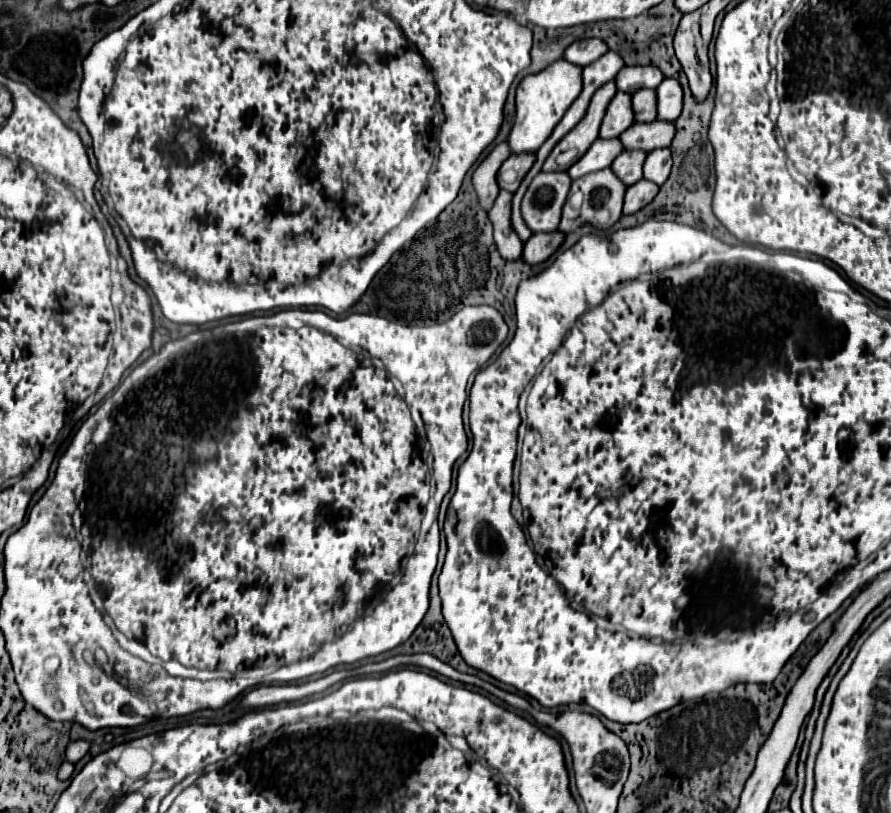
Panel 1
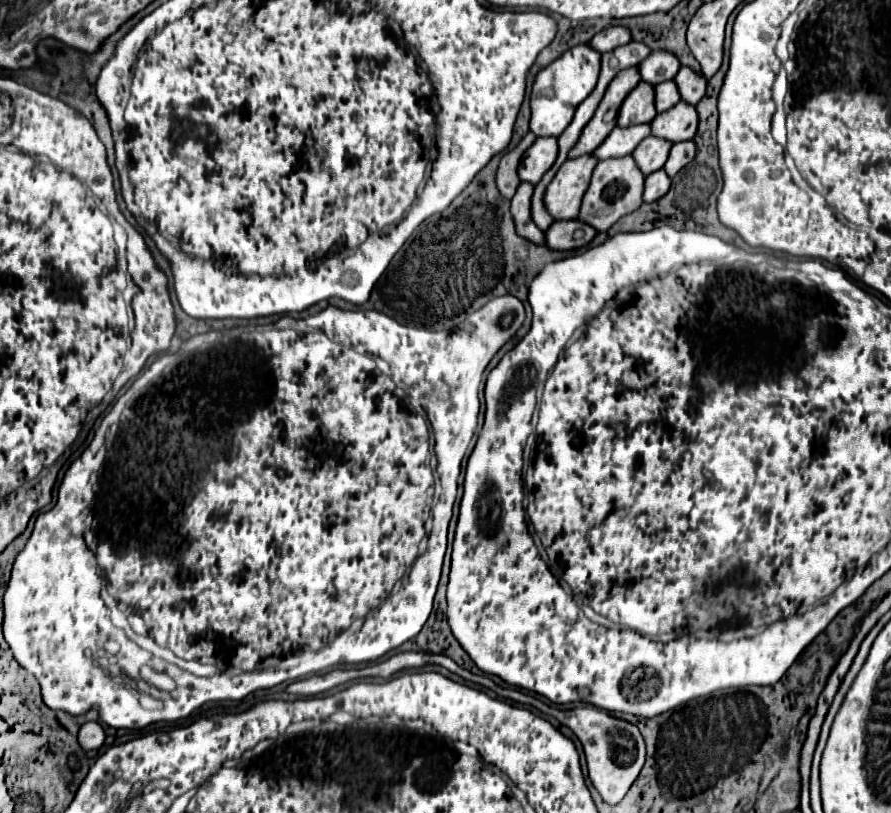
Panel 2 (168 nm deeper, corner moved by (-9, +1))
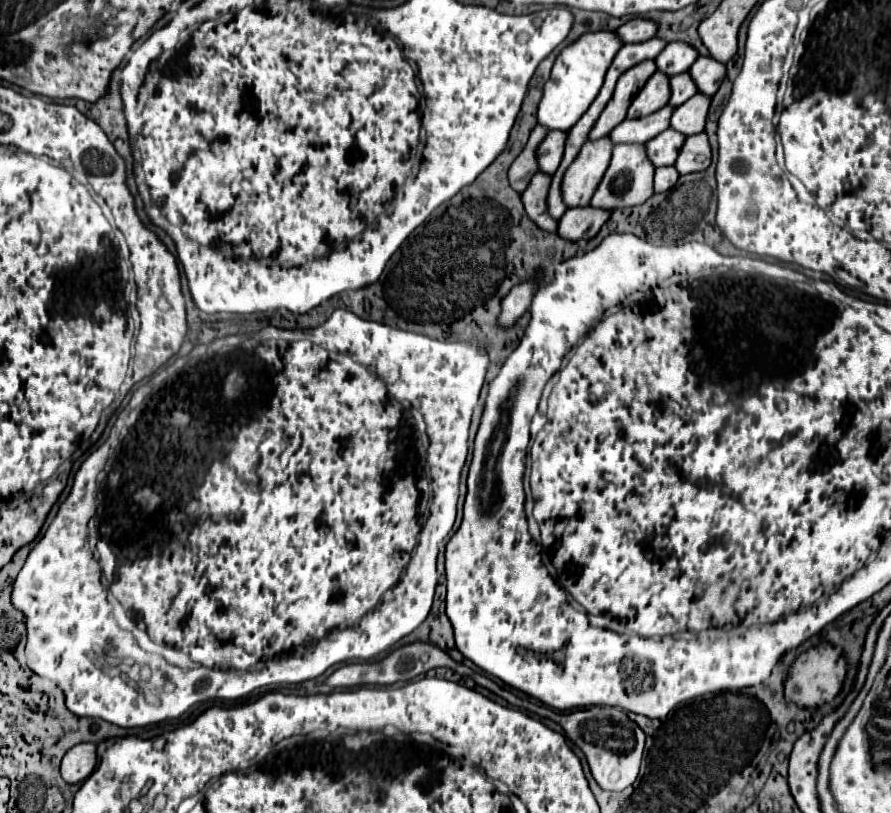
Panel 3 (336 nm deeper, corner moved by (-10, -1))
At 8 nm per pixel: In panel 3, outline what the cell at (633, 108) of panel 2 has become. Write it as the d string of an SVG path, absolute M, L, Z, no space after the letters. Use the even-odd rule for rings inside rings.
M656 72L650 76L650 80L644 84L644 88L638 92L638 96L632 100L628 108L628 118L644 118L648 114L654 114L656 110L664 108L670 98L670 84L668 76L662 72Z

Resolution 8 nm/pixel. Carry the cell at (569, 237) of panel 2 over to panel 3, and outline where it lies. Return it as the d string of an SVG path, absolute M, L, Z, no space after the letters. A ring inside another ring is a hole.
M570 208L564 212L564 216L558 220L558 234L560 238L566 238L568 242L580 242L594 238L602 224L610 218L610 212L596 210L596 208Z

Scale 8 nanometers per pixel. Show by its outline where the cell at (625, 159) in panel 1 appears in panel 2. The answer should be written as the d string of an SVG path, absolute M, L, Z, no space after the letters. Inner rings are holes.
M649 136L645 138L633 152L633 158L639 166L639 170L647 176L655 170L661 170L667 162L667 156L669 156L669 150L671 150L671 142L669 140L663 140L663 138L657 138L657 136Z

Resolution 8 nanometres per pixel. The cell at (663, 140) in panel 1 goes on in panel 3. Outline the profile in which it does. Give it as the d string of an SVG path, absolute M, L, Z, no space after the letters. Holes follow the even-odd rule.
M694 94L688 102L678 106L670 118L670 128L678 130L684 136L692 136L704 132L704 122L710 106L710 96Z

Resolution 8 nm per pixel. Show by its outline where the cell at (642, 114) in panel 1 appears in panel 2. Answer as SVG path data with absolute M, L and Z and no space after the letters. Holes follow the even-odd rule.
M667 80L667 82L655 86L655 106L657 106L657 112L665 112L665 110L673 108L679 100L681 100L681 94L677 90L675 80Z

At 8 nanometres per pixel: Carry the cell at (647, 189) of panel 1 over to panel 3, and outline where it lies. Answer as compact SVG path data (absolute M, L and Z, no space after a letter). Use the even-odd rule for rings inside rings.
M668 166L668 168L656 168L656 174L654 174L654 192L656 194L662 194L666 190L670 190L676 180L678 180L678 172L674 166Z

